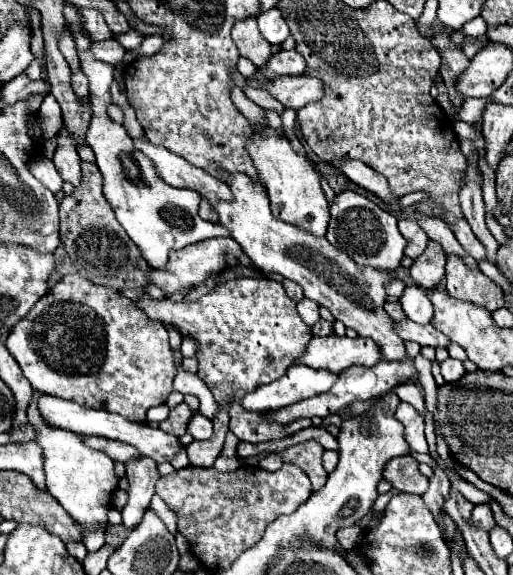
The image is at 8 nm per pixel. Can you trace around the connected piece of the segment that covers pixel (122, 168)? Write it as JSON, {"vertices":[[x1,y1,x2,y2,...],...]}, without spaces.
{"vertices":[[83,23,79,27,69,25,69,29,77,43,81,69,89,79,89,91,91,91,89,97,91,97,91,105,93,105,93,119,91,119,91,129,87,131,87,145,93,149,93,153,97,157,97,167,103,175,105,199,113,207,117,221,123,225,123,229,127,231,131,241,139,247,139,251,141,251,143,259,149,263,149,267,163,271,171,251,183,249,191,243,211,239,217,235,227,237,229,231,223,225,203,221,197,215,199,193,193,189,175,189,175,187,167,185,165,181,161,181,161,177,155,173,155,167,151,165,151,161,133,147,133,141,127,135,125,127,119,123,113,123,107,117,105,109,111,103,109,85,113,81,115,67,109,63,97,61,89,53,91,39,87,39,81,33,85,29]]}

